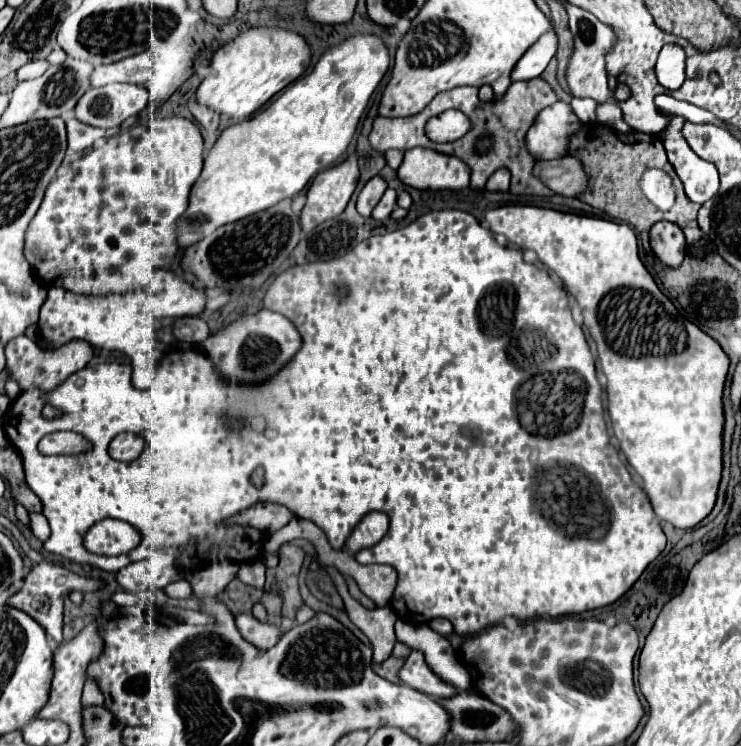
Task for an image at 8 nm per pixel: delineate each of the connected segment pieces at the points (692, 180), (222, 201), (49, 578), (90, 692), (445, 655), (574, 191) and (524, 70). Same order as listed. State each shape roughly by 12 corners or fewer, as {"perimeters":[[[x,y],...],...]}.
{"perimeters":[[[668,114],[662,142],[692,202],[718,192],[718,170],[682,134],[684,116]],[[352,36],[224,128],[176,222],[188,248],[296,196],[390,66]],[[36,564],[8,598],[62,644],[64,598],[100,580]],[[86,680],[82,706],[100,706],[104,702],[94,680]],[[398,620],[395,634],[420,650],[442,680],[470,688],[454,648],[428,624]],[[570,154],[538,160],[538,176],[556,194],[576,198],[588,174]],[[552,26],[528,48],[512,70],[512,80],[540,76],[556,54]]]}

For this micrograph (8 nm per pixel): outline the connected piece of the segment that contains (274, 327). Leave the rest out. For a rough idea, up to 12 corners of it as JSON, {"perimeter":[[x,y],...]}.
{"perimeter":[[262,308],[200,348],[224,378],[256,384],[300,350],[286,316]]}

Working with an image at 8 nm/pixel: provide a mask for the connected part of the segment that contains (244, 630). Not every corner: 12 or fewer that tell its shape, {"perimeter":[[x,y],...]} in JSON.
{"perimeter":[[238,614],[238,632],[260,650],[280,638],[276,626]]}

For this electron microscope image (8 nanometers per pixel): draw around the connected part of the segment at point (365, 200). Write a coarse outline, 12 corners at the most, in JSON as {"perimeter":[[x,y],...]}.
{"perimeter":[[382,176],[370,178],[358,194],[358,212],[370,216],[388,184]]}

